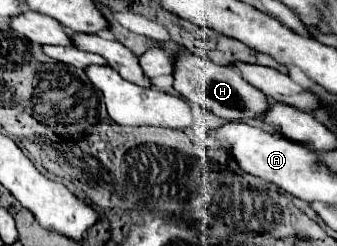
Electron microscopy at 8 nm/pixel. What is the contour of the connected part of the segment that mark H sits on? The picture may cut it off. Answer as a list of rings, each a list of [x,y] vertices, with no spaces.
[[[157,42],[157,46],[161,50],[167,50],[173,54],[173,58],[175,58],[173,88],[185,100],[189,100],[197,106],[203,106],[203,108],[211,110],[213,114],[217,114],[229,122],[245,120],[245,118],[257,118],[263,114],[263,110],[267,110],[267,96],[263,92],[259,92],[257,88],[253,88],[251,84],[247,84],[235,68],[219,66],[219,64],[213,64],[209,58],[195,56],[183,44],[175,44],[175,48],[171,48],[169,42]]]

